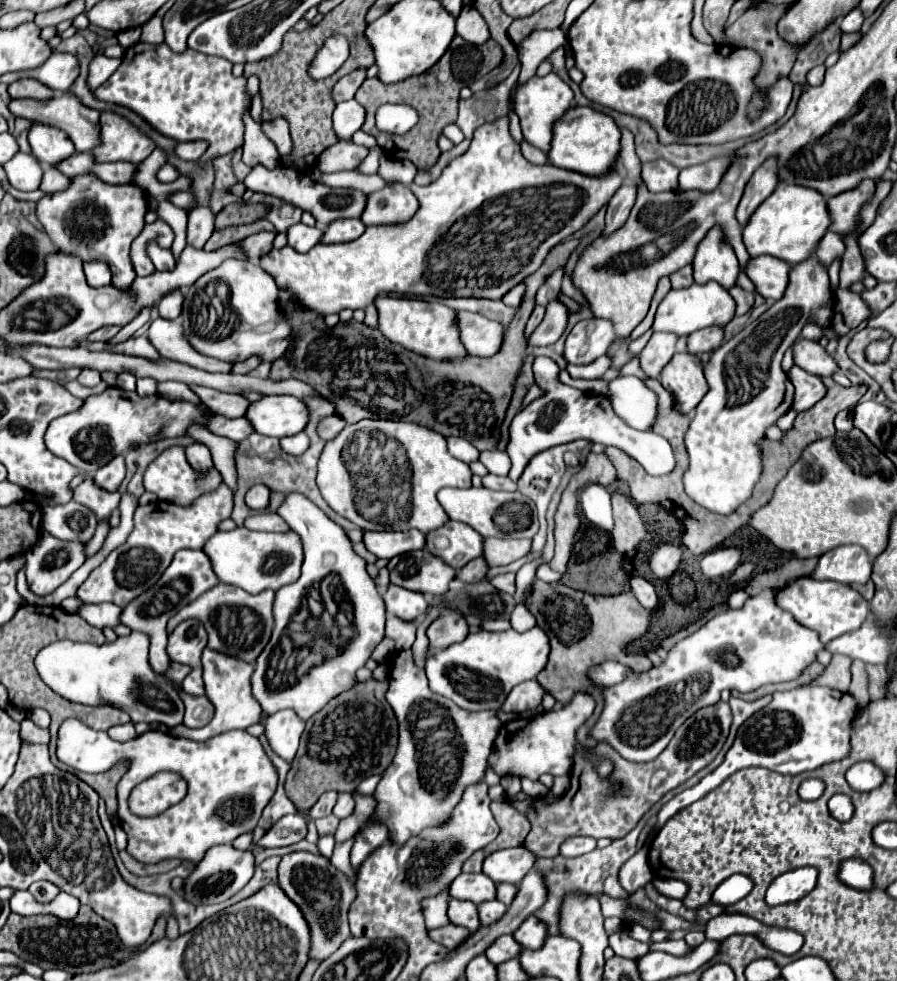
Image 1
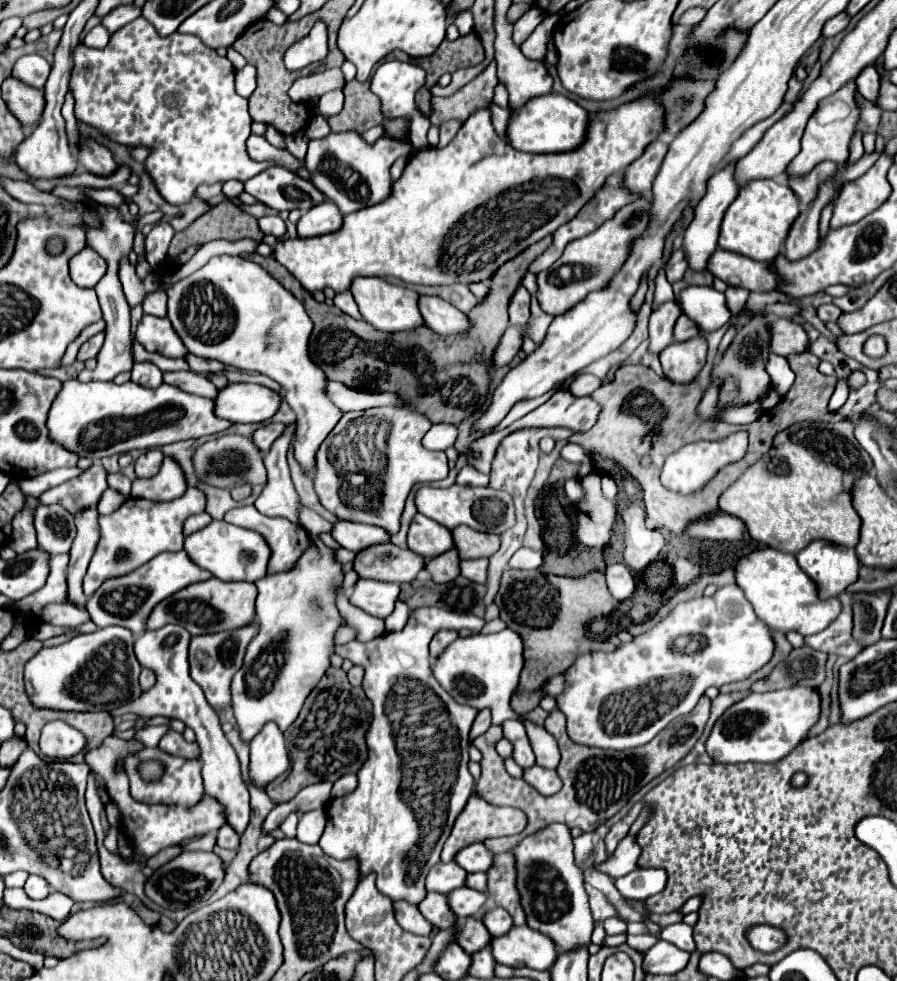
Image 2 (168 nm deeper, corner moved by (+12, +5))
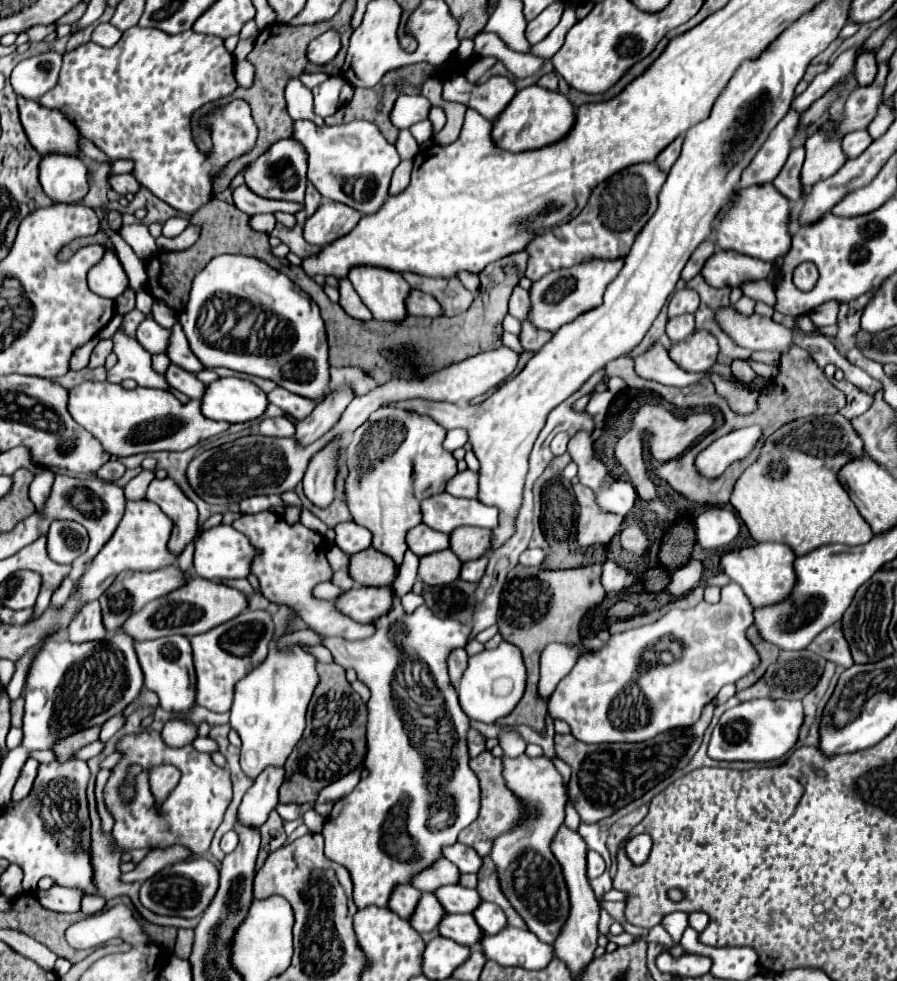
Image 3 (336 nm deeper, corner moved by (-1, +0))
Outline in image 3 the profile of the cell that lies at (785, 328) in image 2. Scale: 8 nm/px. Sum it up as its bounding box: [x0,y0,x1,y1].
[715,307,793,353]

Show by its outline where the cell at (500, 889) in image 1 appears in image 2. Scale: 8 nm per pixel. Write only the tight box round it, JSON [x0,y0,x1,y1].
[466,872,488,892]

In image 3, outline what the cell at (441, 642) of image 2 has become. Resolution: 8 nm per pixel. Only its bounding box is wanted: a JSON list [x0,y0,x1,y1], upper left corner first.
[449,649,467,687]

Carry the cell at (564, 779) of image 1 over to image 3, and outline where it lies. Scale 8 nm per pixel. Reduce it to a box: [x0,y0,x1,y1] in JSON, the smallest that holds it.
[489,753,569,943]

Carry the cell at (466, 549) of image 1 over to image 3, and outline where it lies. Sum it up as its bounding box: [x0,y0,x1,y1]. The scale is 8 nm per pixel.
[405,523,449,557]

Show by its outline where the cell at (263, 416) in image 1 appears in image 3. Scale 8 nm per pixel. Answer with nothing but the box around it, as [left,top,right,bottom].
[201,377,267,423]

